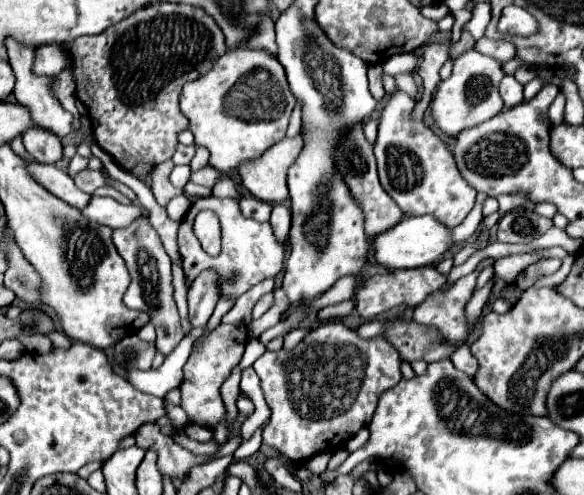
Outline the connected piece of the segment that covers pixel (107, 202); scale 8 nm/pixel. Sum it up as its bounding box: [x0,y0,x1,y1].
[82,195,142,229]

